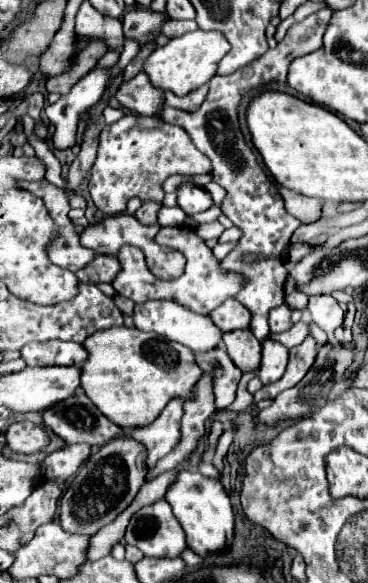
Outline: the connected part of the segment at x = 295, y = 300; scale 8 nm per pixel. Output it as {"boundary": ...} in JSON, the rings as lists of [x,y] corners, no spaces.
{"boundary":[[[291,281],[285,283],[285,303],[287,303],[291,309],[305,311],[305,309],[307,309],[307,299],[309,299],[309,297],[307,297],[305,293],[299,293]]]}

